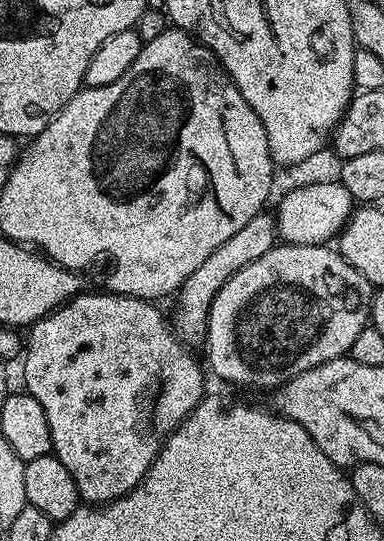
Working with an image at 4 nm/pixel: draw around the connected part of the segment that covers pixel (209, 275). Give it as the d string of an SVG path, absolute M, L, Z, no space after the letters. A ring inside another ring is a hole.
M265 210L258 212L255 218L251 218L251 222L247 222L247 226L243 226L243 230L231 234L231 238L227 238L227 242L223 242L219 250L214 250L203 261L203 266L199 266L199 270L195 270L195 274L191 274L191 278L187 278L187 282L181 284L175 296L175 301L177 300L175 328L186 345L194 346L193 344L199 343L200 340L202 343L206 339L209 330L209 311L215 294L219 294L223 282L227 282L227 278L243 270L243 266L255 262L255 258L263 258L263 254L267 254L267 250L271 250L278 243L277 221L267 213Z

